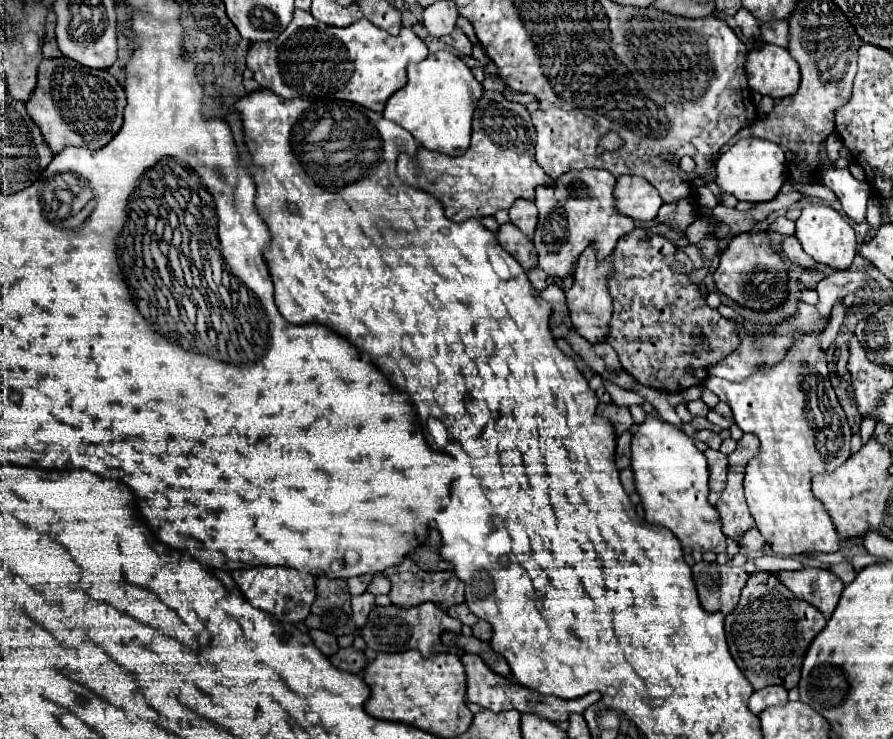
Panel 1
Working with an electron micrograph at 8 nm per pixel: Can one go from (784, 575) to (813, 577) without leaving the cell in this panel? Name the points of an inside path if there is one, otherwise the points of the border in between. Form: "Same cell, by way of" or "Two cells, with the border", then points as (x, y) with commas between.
Same cell, by way of (799, 576)

